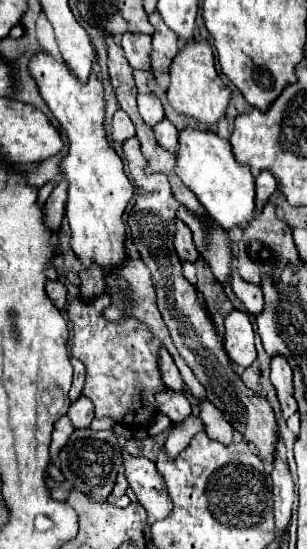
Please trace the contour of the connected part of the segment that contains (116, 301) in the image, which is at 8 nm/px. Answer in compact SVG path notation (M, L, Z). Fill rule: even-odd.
M127 255L127 259L125 259L123 263L111 267L111 269L103 269L103 279L105 279L105 291L107 291L107 295L111 297L111 305L103 309L103 317L105 317L107 321L121 321L121 319L135 317L137 321L145 323L145 325L149 327L149 331L155 335L155 339L159 339L159 341L165 345L165 349L171 353L171 357L173 357L173 361L175 361L175 365L177 365L183 381L185 381L185 385L189 387L189 391L193 393L193 397L195 397L199 403L205 401L205 399L207 399L207 393L205 393L203 385L197 381L197 377L193 375L193 371L187 367L187 363L183 361L183 357L177 353L177 349L175 349L175 345L173 345L173 341L171 341L171 337L169 337L167 325L163 323L161 313L159 313L159 309L157 309L157 305L155 305L155 287L153 287L153 283L151 283L151 275L149 275L147 265L145 265L141 259L135 259L135 257L129 257L129 255Z

